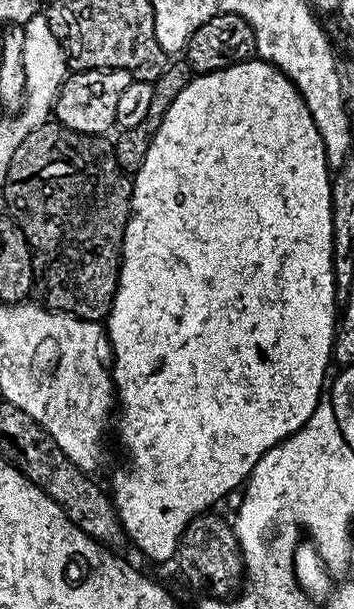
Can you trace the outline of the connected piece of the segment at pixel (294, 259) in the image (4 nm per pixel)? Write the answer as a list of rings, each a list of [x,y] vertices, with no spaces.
[[[251,58],[228,65],[226,69],[216,70],[214,73],[204,73],[195,75],[180,90],[180,95],[176,97],[176,102],[168,106],[168,114],[164,114],[164,122],[160,122],[160,130],[152,138],[152,146],[148,146],[148,158],[140,166],[138,172],[132,176],[132,191],[130,194],[130,217],[126,225],[130,232],[125,230],[126,252],[124,254],[124,267],[122,268],[122,292],[116,293],[116,302],[112,304],[108,315],[104,321],[107,336],[110,337],[110,350],[112,353],[112,375],[114,378],[114,387],[116,389],[116,424],[118,420],[118,440],[122,443],[122,448],[126,451],[126,465],[118,468],[114,472],[114,492],[112,488],[112,499],[114,509],[118,511],[118,520],[122,524],[122,531],[126,533],[126,539],[132,545],[135,544],[144,555],[150,560],[170,560],[175,559],[178,543],[184,534],[186,527],[190,525],[195,518],[203,515],[214,503],[225,501],[226,496],[232,490],[242,488],[250,478],[250,472],[268,454],[268,450],[276,447],[281,440],[286,440],[296,430],[312,418],[319,400],[324,396],[324,385],[326,380],[326,367],[332,364],[332,353],[336,339],[336,316],[334,320],[334,296],[336,289],[334,287],[334,227],[332,226],[332,198],[330,197],[330,182],[332,179],[332,169],[326,163],[326,151],[324,142],[320,138],[320,130],[316,130],[316,122],[312,122],[312,114],[308,114],[308,106],[304,98],[296,90],[296,86],[289,78],[283,74],[274,64],[261,58]]]

